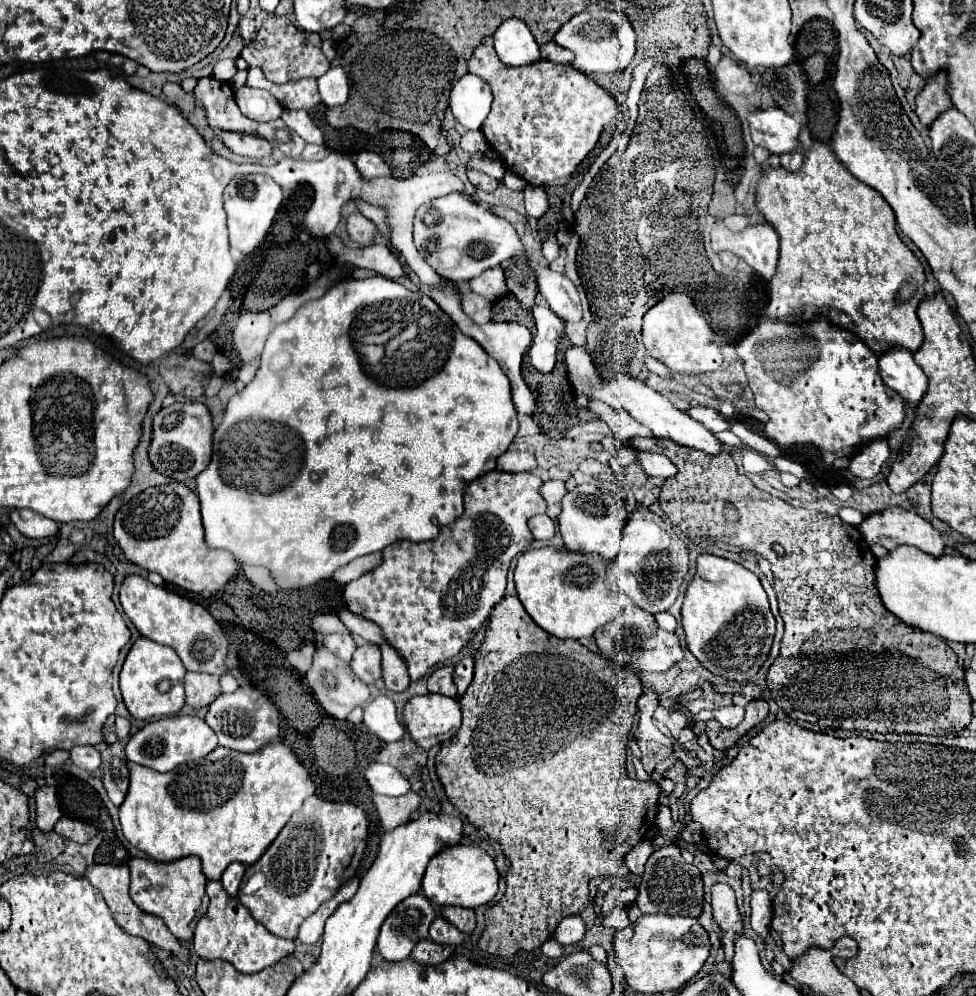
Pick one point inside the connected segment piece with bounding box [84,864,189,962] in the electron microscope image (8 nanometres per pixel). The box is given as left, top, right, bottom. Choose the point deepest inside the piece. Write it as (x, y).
(112, 881)

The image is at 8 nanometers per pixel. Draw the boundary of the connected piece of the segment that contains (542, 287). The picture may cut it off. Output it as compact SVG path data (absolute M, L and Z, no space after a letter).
M534 268L538 278L538 290L548 302L548 306L566 322L578 322L582 318L580 298L576 286L558 272L550 268Z

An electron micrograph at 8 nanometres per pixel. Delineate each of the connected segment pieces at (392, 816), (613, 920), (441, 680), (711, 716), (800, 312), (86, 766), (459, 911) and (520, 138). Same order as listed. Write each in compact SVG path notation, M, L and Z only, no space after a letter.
M408 792L406 796L400 798L372 796L372 802L376 806L382 830L394 830L412 820L412 814L420 806L420 796L414 792Z
M614 906L614 910L604 918L604 924L610 926L610 928L614 928L614 930L626 928L626 926L630 924L630 920L628 920L628 910L622 908L622 906Z
M440 666L436 668L428 678L428 690L432 694L444 694L444 696L456 696L456 684L454 684L454 666Z
M726 706L726 708L716 708L716 710L702 710L694 718L696 720L704 720L704 722L716 720L724 728L734 728L744 718L744 708L740 708L740 706Z
M814 142L804 152L804 162L798 172L766 168L756 184L756 208L780 236L778 272L770 282L768 316L802 322L812 320L818 310L824 310L830 322L860 336L876 354L882 354L888 346L918 350L924 340L916 316L918 304L926 298L924 268L900 240L896 216L886 200L874 188L854 178L832 154L828 144Z
M74 746L70 750L70 760L78 768L94 772L100 766L100 752L94 746Z
M442 908L440 916L444 920L448 920L452 926L456 926L460 932L470 934L476 928L476 918L474 918L474 910L468 908Z
M482 44L474 50L468 60L468 70L482 76L494 94L494 104L488 118L482 124L482 132L490 148L506 162L506 168L524 178L528 184L546 186L556 178L570 176L576 166L588 156L588 152L598 142L598 136L606 124L610 124L618 114L616 100L602 90L594 80L584 76L580 70L566 64L552 64L546 60L534 62L530 66L512 68L500 62L496 50L488 44Z

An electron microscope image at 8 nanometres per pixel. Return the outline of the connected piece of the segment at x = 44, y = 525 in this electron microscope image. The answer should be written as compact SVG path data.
M12 510L10 520L16 524L16 528L20 530L22 536L32 538L32 540L48 538L58 532L58 524L54 524L52 520L44 518L42 514L36 514L32 510Z

